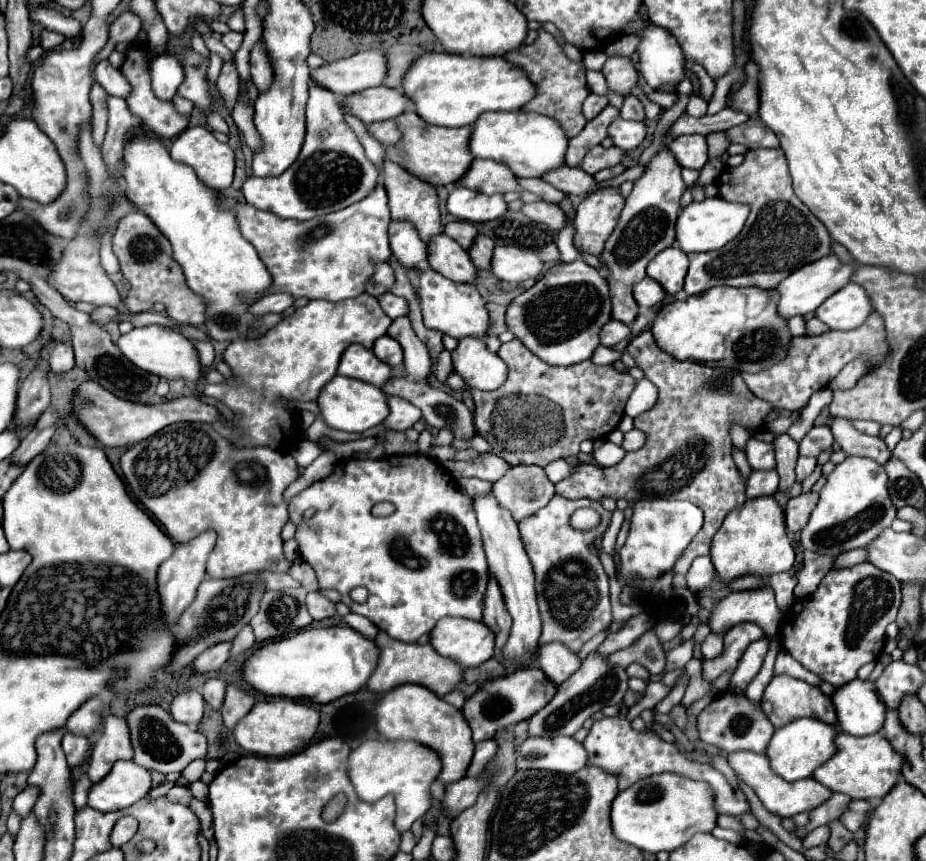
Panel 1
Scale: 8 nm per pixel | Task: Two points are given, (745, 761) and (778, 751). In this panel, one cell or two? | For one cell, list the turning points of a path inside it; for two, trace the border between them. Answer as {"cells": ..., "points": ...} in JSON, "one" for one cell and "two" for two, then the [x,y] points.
{"cells":"two","points":[[765,754],[768,757],[768,764],[771,764],[772,772],[783,777],[785,781],[793,782],[813,776]]}

